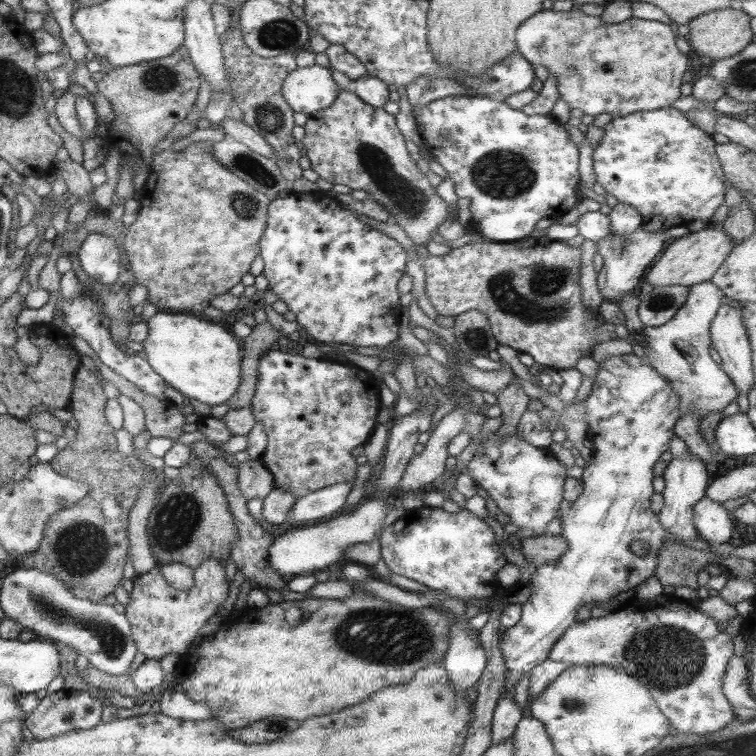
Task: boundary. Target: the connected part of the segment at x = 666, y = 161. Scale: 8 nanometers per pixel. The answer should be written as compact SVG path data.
M665 107L657 110L639 111L637 113L627 114L624 117L612 117L612 119L603 126L603 134L597 146L592 150L593 171L595 172L595 181L603 187L607 195L615 197L620 204L631 206L641 217L642 230L651 232L652 234L665 234L672 228L672 225L687 225L693 220L710 220L713 213L723 202L725 186L723 185L724 176L722 175L722 167L718 162L713 139L710 136L691 125L685 117L685 113L673 107Z

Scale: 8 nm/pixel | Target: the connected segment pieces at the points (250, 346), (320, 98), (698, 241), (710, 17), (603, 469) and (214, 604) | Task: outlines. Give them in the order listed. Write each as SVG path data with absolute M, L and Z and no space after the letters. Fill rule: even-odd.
M267 320L251 327L251 332L242 339L243 356L240 362L239 386L224 404L230 409L249 407L253 392L255 392L259 358L279 342L288 340L288 337L283 338L283 335Z
M319 65L296 67L283 78L280 95L294 113L311 115L331 106L339 89L331 79L332 70Z
M711 225L699 232L688 233L669 244L660 258L649 268L649 272L642 277L642 282L647 282L653 287L671 285L690 287L700 282L709 281L733 248L732 239L719 226Z
M736 6L699 14L688 22L686 37L688 45L697 56L707 56L712 60L729 58L744 50L745 46L755 39L755 34L751 33L751 29L749 29L749 18L750 16L741 12Z
M637 350L621 355L609 356L603 359L601 362L597 362L599 368L595 372L595 378L593 378L590 383L587 385L589 389L589 396L583 398L583 402L579 405L583 405L583 422L587 423L587 438L593 443L595 447L591 452L591 458L589 462L583 467L582 475L579 479L582 481L582 492L579 496L571 503L571 506L567 508L566 511L561 515L561 538L565 540L567 544L567 551L557 559L557 561L552 563L547 563L541 566L534 568L531 572L530 581L527 582L527 586L530 586L531 593L527 597L524 604L522 604L520 618L515 623L515 626L507 628L502 634L502 639L498 641L498 648L500 654L503 658L503 667L504 667L504 685L502 686L502 696L505 694L512 694L514 692L516 683L518 679L521 679L525 674L530 673L530 671L537 665L539 662L543 662L548 659L549 652L554 646L555 642L558 642L558 639L561 637L563 630L567 626L571 625L571 622L575 621L575 612L583 606L583 604L591 604L591 602L607 602L615 596L619 596L621 592L627 592L627 590L633 590L635 586L642 584L646 578L649 578L653 574L656 566L657 551L663 543L675 542L659 522L657 522L657 516L655 513L651 512L650 509L650 498L653 495L653 488L651 486L651 480L653 480L653 464L659 460L661 453L667 451L667 444L669 439L673 437L673 425L675 421L679 418L679 398L677 394L667 386L667 382L649 366L649 364L642 357L641 353ZM631 542L645 542L647 546L647 552L643 555L635 555L630 549L629 544Z
M211 558L199 562L199 566L193 568L193 586L189 590L171 588L156 567L132 578L133 586L128 591L129 602L124 607L124 616L136 650L145 659L159 661L169 654L181 656L196 642L197 630L203 628L205 620L216 614L227 599L228 583L223 569L217 560Z

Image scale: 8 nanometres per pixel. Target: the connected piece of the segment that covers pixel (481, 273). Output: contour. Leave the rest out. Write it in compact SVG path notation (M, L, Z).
M527 237L507 243L463 240L454 244L445 255L427 255L419 258L418 262L425 274L425 297L439 315L454 318L463 312L475 310L487 318L497 344L529 354L537 364L562 373L565 369L573 368L579 358L590 356L598 327L588 325L597 310L590 313L581 304L578 283L580 254L578 248L571 248L559 241L549 241L545 237Z

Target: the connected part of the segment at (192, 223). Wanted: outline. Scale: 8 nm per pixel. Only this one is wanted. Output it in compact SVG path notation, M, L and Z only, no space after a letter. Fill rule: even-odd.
M195 142L185 147L181 151L173 151L171 148L159 151L152 158L152 162L148 167L148 177L145 184L140 190L139 199L140 205L137 219L131 224L125 234L121 253L125 254L128 260L130 271L134 274L136 284L141 284L146 288L146 302L154 305L161 312L180 313L184 310L199 307L200 303L211 301L215 296L227 293L229 288L239 284L241 276L248 272L249 266L258 254L258 243L261 239L267 218L267 206L270 201L258 191L253 190L245 181L236 178L231 172L228 172L223 166L220 166L215 160L212 160L209 153L209 142Z

